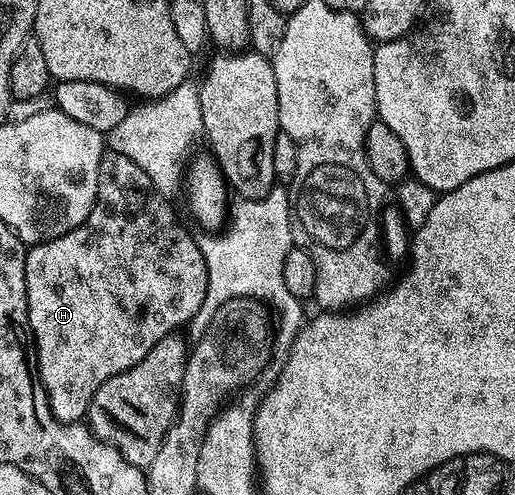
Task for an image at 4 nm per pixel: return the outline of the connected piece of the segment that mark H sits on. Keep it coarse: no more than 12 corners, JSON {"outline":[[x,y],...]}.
{"outline":[[108,149],[86,221],[27,248],[52,416],[191,324],[200,244]]}

